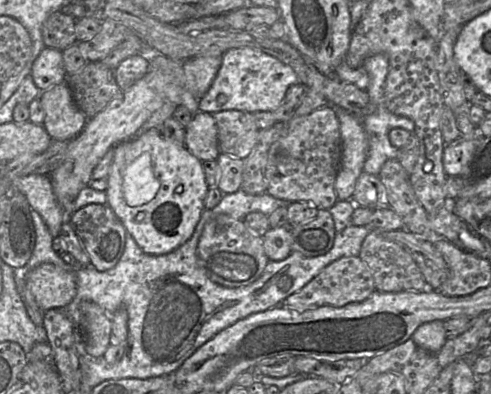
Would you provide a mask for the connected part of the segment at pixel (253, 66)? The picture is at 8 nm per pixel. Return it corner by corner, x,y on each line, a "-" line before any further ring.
239,47
222,55
221,67
207,93
199,99
199,110
210,114
223,110
249,113
274,112
284,102
288,88
300,83
294,69
258,48

